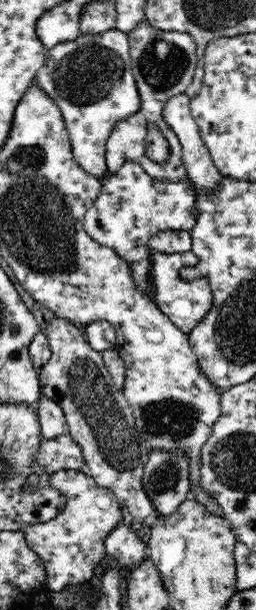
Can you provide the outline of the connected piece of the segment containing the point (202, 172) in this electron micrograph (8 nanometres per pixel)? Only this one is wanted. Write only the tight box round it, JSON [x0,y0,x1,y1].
[162,93,225,194]

